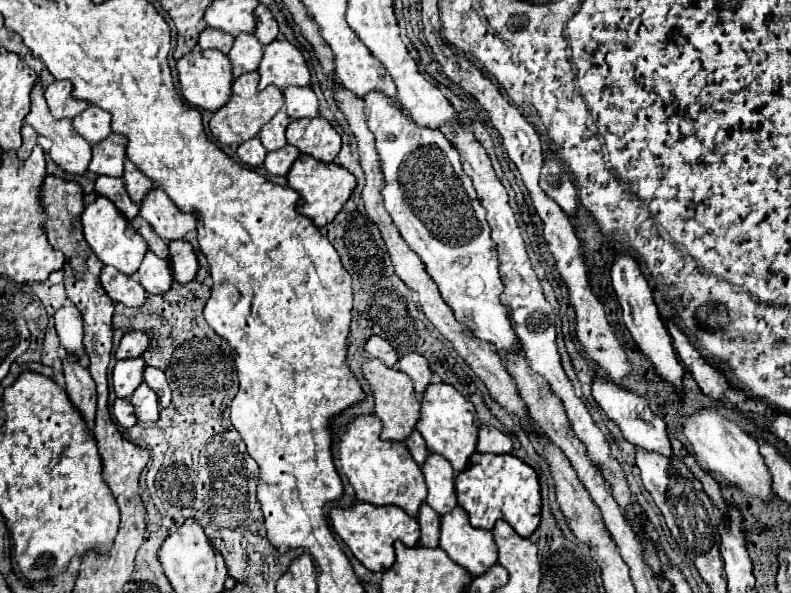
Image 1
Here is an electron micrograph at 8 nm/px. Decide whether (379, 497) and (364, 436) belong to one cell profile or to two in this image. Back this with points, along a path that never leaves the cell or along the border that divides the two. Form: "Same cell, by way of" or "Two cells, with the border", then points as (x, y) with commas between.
Same cell, by way of (379, 480), (369, 441)

